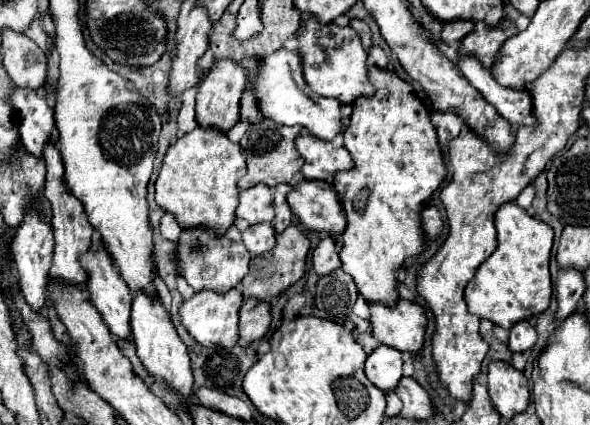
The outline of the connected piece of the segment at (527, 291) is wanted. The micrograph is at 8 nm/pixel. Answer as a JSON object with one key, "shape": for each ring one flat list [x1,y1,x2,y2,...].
{"shape":[[507,202,497,210,495,226,499,234,499,246,477,268,473,280,467,284,465,288,467,308,471,314,477,314,479,318,487,318,495,326,511,330,509,334,511,352,527,352,537,342,537,332,527,322,527,318,545,312,551,304,553,288,549,276,549,256,553,246,553,228,529,216,515,202]]}

